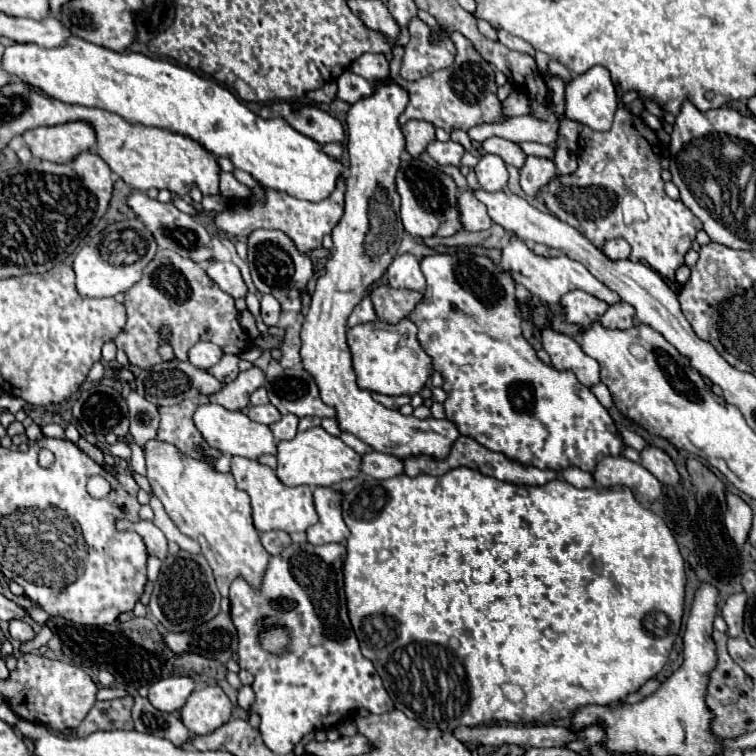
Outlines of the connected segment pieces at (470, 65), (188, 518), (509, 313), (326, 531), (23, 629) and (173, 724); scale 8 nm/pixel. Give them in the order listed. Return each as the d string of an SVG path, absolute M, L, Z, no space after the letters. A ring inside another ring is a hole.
M449 32L449 38L453 40L453 44L457 48L455 62L451 68L433 72L429 76L429 80L415 80L415 82L403 80L399 74L403 48L393 48L391 78L409 92L409 104L399 118L401 124L405 124L407 120L425 120L425 122L433 124L435 128L443 128L445 132L451 132L451 130L469 130L477 124L499 122L505 118L501 114L499 98L495 96L497 86L495 86L493 66L479 56L479 52L473 48L473 44L463 34Z
M151 440L145 446L147 480L155 496L163 502L165 512L177 524L177 528L189 538L201 544L203 556L207 558L217 588L223 596L223 604L229 586L235 578L247 580L255 590L261 588L263 572L267 572L269 554L261 544L261 534L251 520L251 502L247 492L235 486L231 474L213 470L207 462L181 454L173 444Z
M463 250L453 256L427 256L421 260L421 270L427 278L427 292L409 318L419 326L419 340L433 358L433 368L445 378L443 390L449 392L443 404L445 416L463 436L471 436L487 450L503 452L519 464L555 472L563 472L569 466L593 472L601 458L623 456L625 442L607 408L599 404L587 386L579 384L573 372L559 372L541 362L525 340L521 318L515 314L515 282L507 272L489 258ZM451 304L457 306L457 312L451 310Z
M317 488L313 498L315 498L319 522L307 528L309 544L319 546L319 544L331 544L331 542L339 542L339 544L345 542L349 536L349 530L341 518L341 494L331 488Z
M11 620L9 622L9 634L11 634L13 640L19 640L19 642L27 642L27 640L31 640L35 636L31 626L25 624L23 620Z
M135 696L135 706L133 706L133 722L135 730L139 732L149 732L159 738L171 740L175 746L185 744L193 734L181 724L179 718L173 714L161 712L149 704L147 698Z

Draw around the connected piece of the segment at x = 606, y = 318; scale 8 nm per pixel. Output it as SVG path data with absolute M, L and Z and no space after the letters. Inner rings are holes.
M627 302L613 304L613 306L609 306L609 310L599 318L599 322L601 322L603 326L619 328L619 330L631 328L631 326L635 324L635 308L631 308L631 304L627 304Z

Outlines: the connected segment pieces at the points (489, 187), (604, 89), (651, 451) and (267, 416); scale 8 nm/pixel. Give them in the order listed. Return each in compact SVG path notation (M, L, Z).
M495 154L481 156L479 164L475 166L477 180L485 192L499 192L507 186L507 166L505 162Z
M603 66L573 76L565 88L565 114L593 130L609 130L615 110L617 92L611 74Z
M649 446L647 450L641 452L641 464L655 476L661 480L661 484L667 486L679 486L681 476L673 464L673 460L659 448Z
M265 404L265 406L249 406L247 416L261 424L275 424L275 420L281 420L283 414L273 404Z

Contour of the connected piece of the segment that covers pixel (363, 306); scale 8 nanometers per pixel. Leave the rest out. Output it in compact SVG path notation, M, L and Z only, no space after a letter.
M363 298L355 310L351 312L349 320L347 320L347 328L353 328L357 324L363 324L363 322L371 322L371 320L377 320L375 312L373 312L373 306L371 306L371 300L369 298Z

